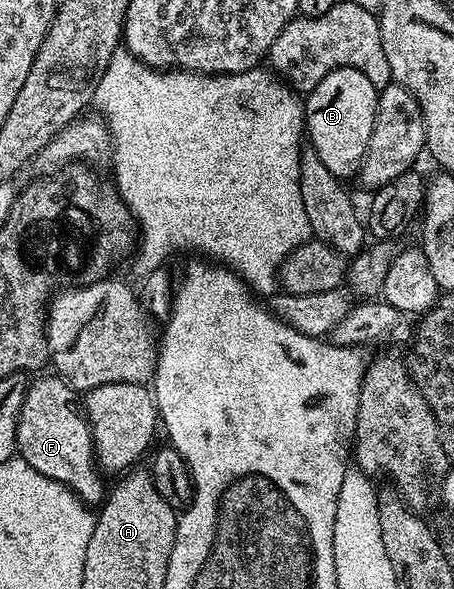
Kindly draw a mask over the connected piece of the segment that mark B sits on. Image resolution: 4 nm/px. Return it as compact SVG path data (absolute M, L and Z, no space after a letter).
M353 67L329 71L305 97L305 137L310 148L340 179L354 178L363 165L379 106L377 87Z

